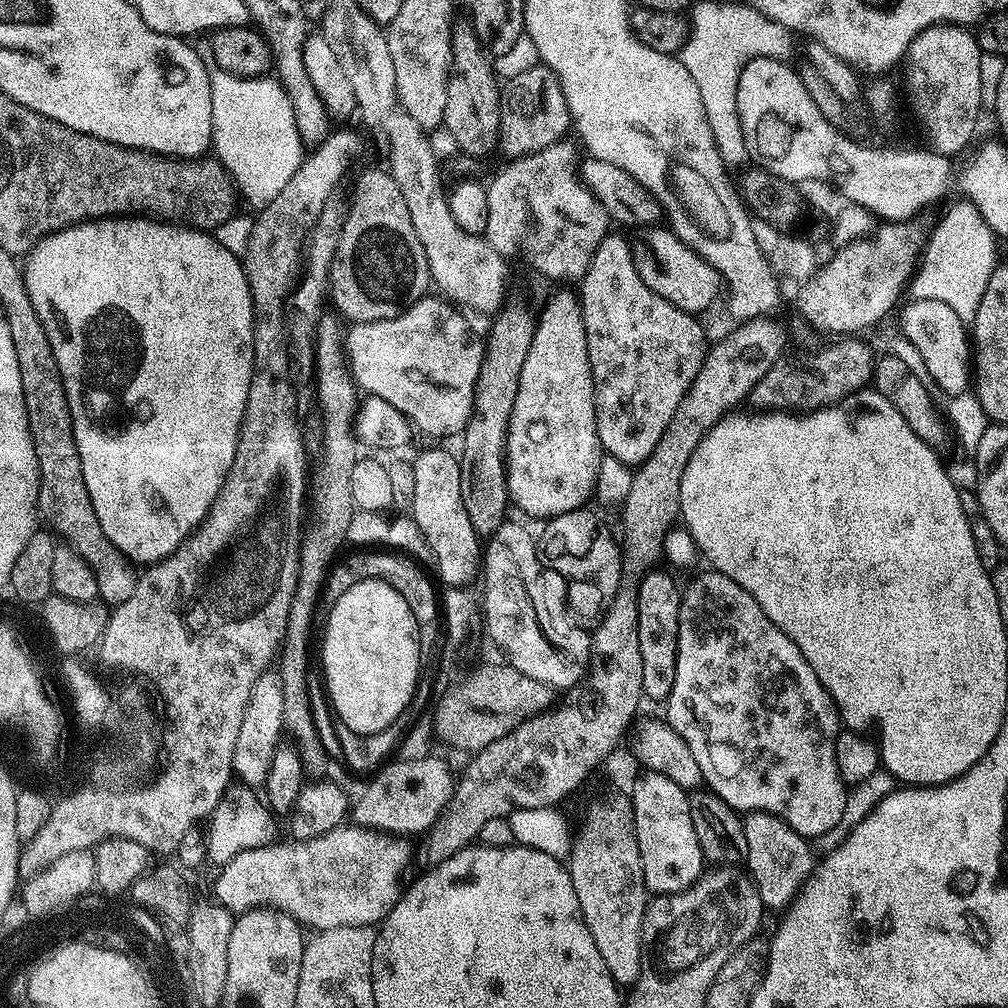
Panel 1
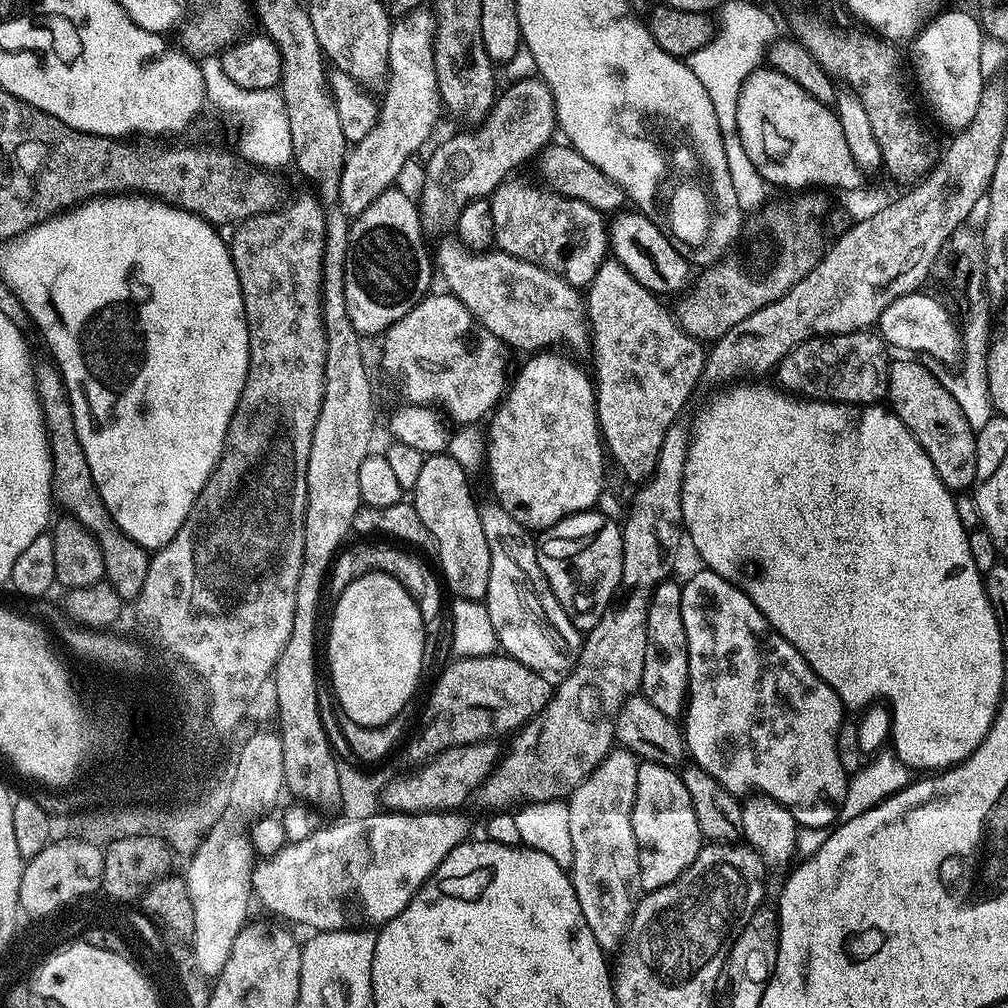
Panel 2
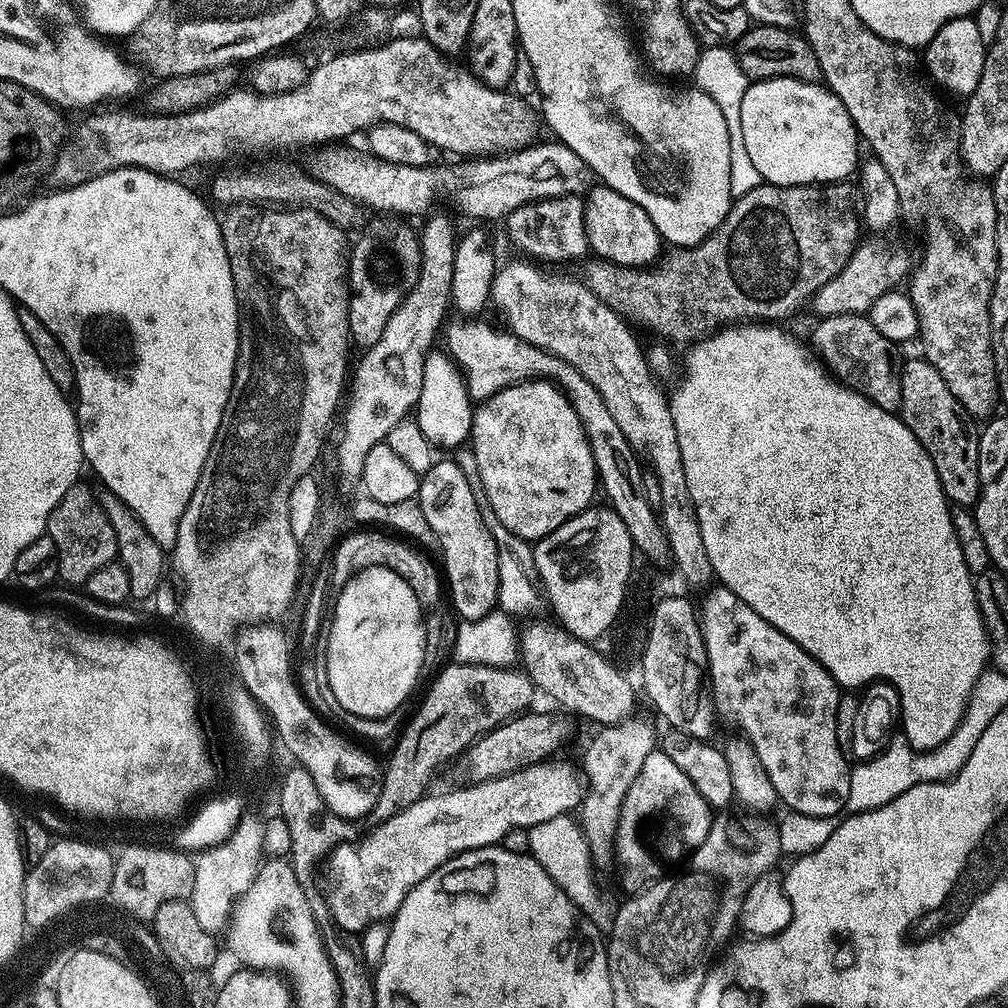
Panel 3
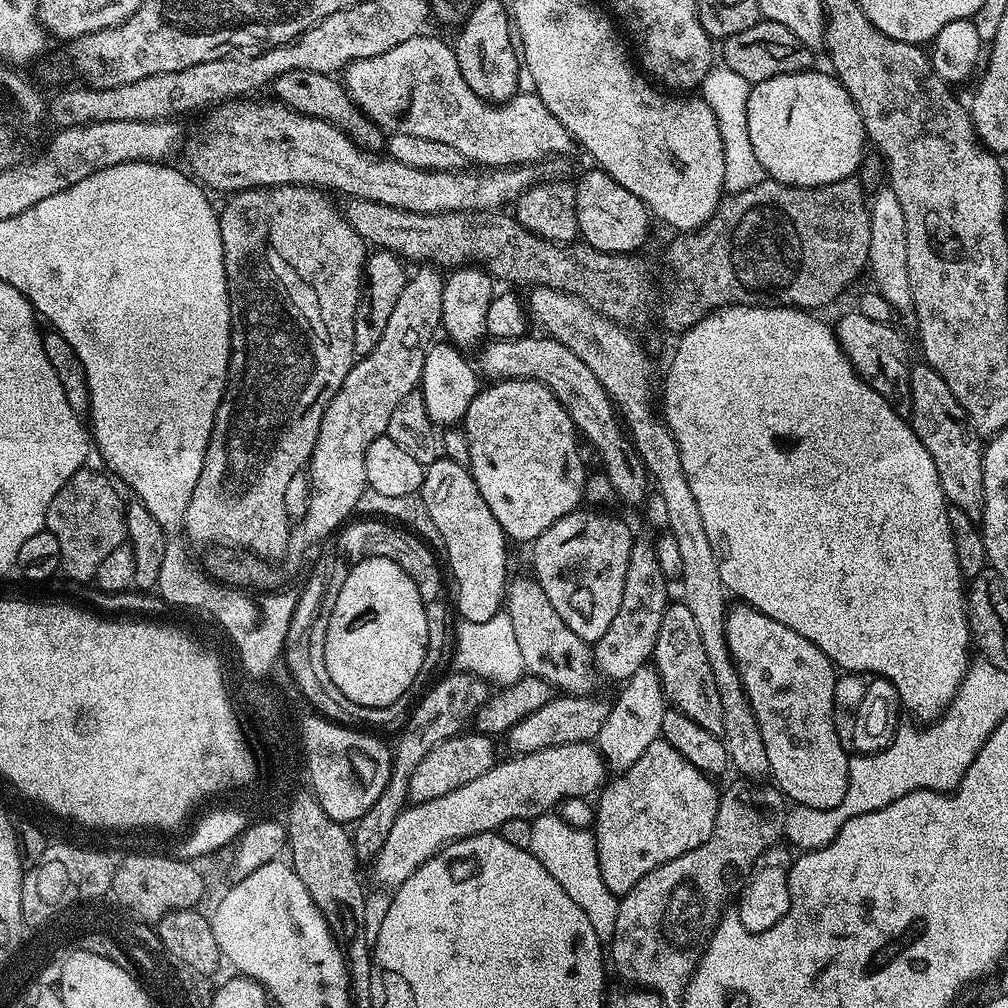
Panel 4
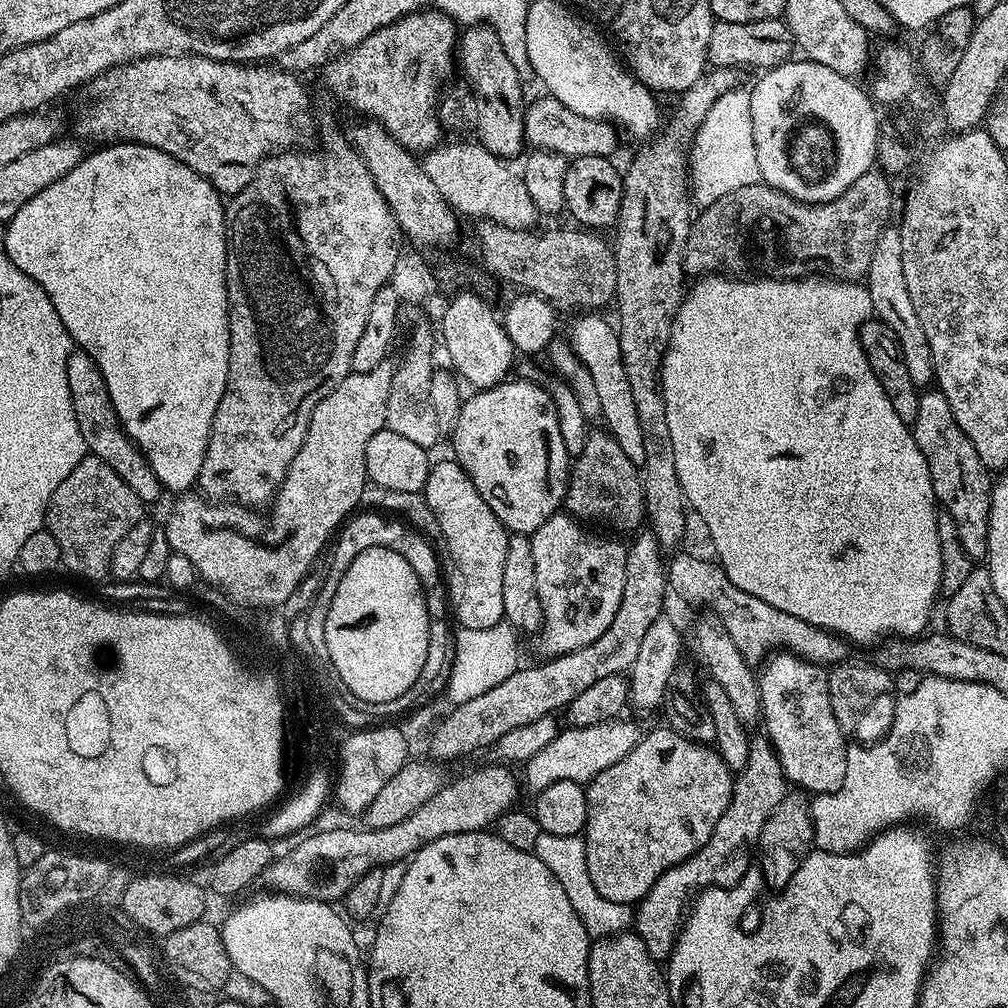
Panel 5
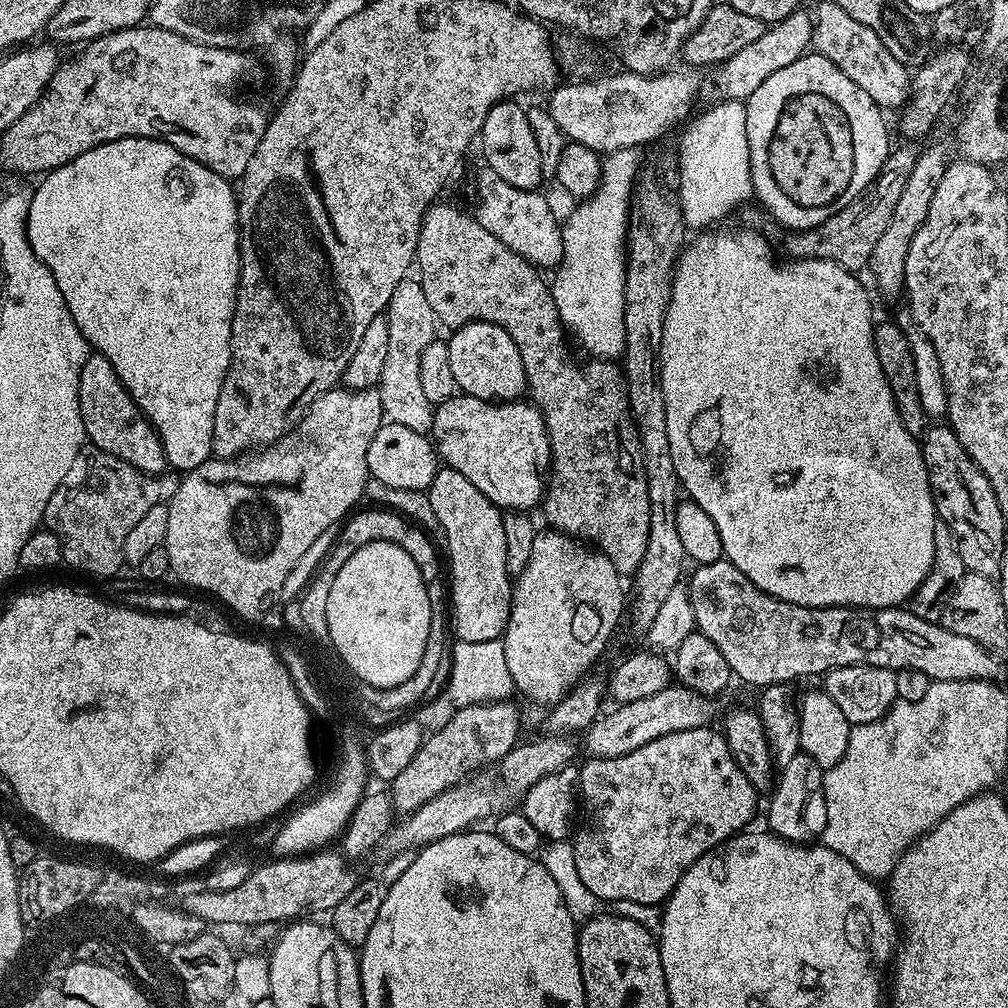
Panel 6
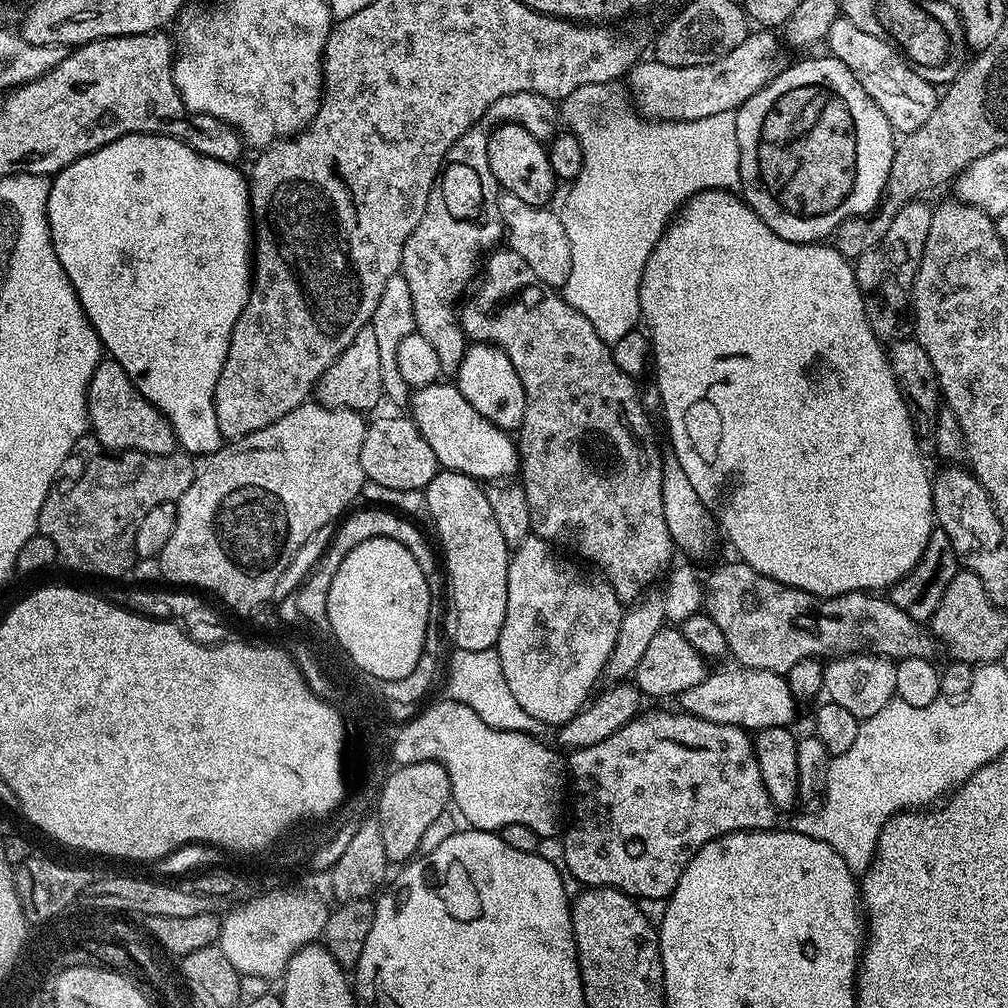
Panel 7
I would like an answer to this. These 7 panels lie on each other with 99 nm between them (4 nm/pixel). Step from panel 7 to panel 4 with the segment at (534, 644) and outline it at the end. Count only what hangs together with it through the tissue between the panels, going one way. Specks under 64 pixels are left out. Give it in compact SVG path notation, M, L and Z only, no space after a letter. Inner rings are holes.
M600 510L584 511L558 518L535 540L531 545L532 564L536 567L534 579L546 590L546 598L550 598L550 606L558 610L562 622L578 638L595 642L606 633L621 605L634 533L616 516L603 516Z

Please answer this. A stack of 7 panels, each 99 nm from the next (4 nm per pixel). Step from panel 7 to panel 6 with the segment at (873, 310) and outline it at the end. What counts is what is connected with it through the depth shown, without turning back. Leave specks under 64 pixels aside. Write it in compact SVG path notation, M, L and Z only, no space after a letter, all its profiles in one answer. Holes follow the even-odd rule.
M932 144L925 152L921 151L917 155L914 170L910 170L910 178L906 178L906 186L902 186L902 194L894 206L894 214L890 214L890 223L887 224L882 238L878 238L878 243L874 246L874 254L870 254L867 275L872 275L877 290L888 300L904 292L906 254L910 250L910 242L914 234L918 234L922 222L926 222L930 198L934 198L934 190L953 160L954 152L952 156L951 150L944 144Z

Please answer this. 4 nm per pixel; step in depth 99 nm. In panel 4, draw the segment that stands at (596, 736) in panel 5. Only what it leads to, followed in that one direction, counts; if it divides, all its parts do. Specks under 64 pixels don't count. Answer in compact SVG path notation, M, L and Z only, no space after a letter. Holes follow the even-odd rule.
M592 742L550 746L546 750L516 754L508 759L512 760L501 759L490 770L486 770L482 778L474 778L474 782L466 782L466 786L458 786L458 790L450 790L450 794L442 794L442 798L405 807L400 813L404 818L404 836L416 836L416 848L424 848L420 856L431 858L435 852L439 852L441 848L454 843L455 840L476 836L479 832L496 832L504 822L512 818L533 821L538 816L551 813L570 796L591 797L593 795L591 792L595 793L606 780L604 758L600 754L600 749Z

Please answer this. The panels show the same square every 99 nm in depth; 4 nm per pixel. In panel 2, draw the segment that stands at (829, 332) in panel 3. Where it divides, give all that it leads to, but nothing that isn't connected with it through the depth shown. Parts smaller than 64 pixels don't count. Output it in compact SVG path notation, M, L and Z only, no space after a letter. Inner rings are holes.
M872 330L814 336L811 340L803 340L780 359L779 383L791 393L803 394L809 400L879 405L888 395L888 353L884 340Z

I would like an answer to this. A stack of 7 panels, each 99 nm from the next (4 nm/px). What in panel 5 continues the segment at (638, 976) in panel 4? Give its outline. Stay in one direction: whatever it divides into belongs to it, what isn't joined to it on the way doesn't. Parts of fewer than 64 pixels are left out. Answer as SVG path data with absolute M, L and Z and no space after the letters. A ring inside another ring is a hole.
M753 735L746 749L744 766L739 769L738 775L732 781L730 802L722 814L722 818L718 818L718 826L714 826L714 834L710 834L706 846L702 846L678 866L666 870L666 874L662 874L658 878L658 882L654 882L654 886L650 886L650 890L641 898L640 903L635 905L634 931L637 936L642 938L646 950L650 950L650 954L656 961L667 961L668 955L671 954L672 948L676 944L676 933L680 930L682 917L697 892L705 888L731 888L741 878L748 875L750 871L748 863L752 860L752 852L754 856L754 849L760 843L762 826L766 826L766 818L770 818L770 814L774 814L774 810L778 810L778 802L782 802L782 798L787 796L789 791L788 779L784 776L780 756L771 739L767 735Z

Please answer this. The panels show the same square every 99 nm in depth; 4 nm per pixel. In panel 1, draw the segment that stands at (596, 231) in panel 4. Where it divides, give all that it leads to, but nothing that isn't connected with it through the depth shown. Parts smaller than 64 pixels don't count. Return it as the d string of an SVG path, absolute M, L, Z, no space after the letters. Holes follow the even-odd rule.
M653 226L641 231L637 236L640 237L631 241L634 266L642 282L646 282L646 286L650 286L654 294L666 298L666 302L678 306L683 312L693 314L701 314L700 312L706 311L715 302L720 286L722 290L721 274L711 268L696 252L687 248L672 233L671 227Z

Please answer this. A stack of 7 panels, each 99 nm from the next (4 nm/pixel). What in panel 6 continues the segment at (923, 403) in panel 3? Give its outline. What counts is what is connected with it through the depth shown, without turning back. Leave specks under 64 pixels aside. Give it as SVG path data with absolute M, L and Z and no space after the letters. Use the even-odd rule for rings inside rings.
M933 423L925 431L922 437L922 451L937 517L946 522L958 546L958 555L962 558L965 569L974 574L999 577L1000 559L1006 551L1006 518L998 506L998 498L994 498L994 490L986 474L982 474L982 470L978 470L970 454L962 450L954 430L949 428L947 423Z

